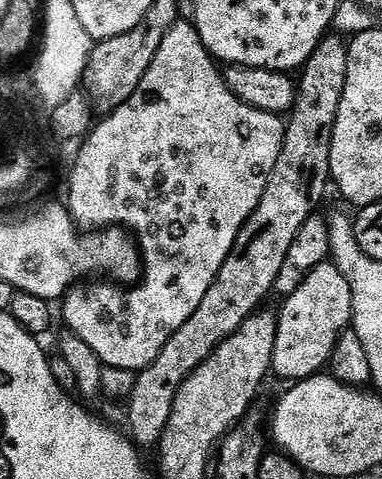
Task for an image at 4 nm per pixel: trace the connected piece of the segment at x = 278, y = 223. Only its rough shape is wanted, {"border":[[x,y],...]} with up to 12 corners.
{"border":[[328,36],[297,78],[265,192],[197,312],[135,376],[158,447],[181,384],[275,289],[331,181],[349,72]]}

